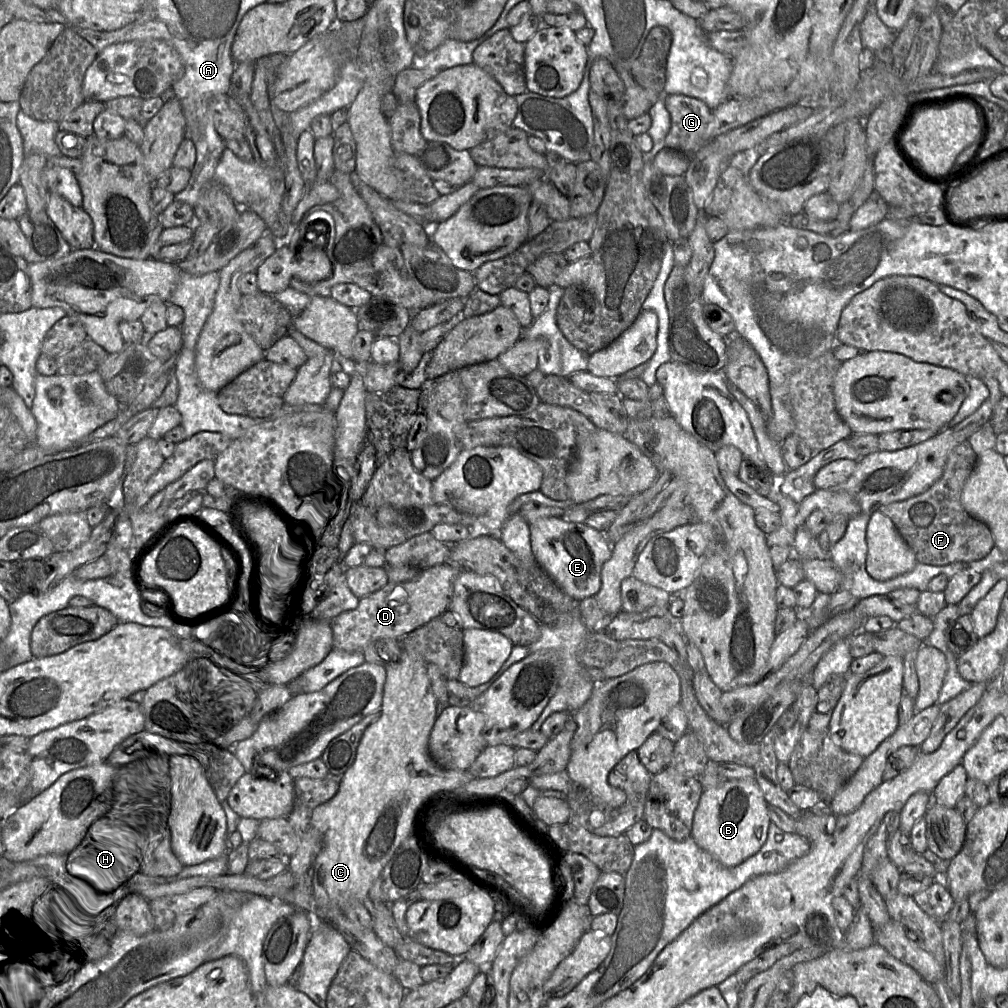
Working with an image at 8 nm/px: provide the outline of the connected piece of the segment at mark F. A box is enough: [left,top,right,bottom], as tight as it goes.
[876,441,995,566]

